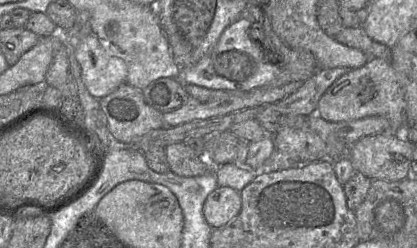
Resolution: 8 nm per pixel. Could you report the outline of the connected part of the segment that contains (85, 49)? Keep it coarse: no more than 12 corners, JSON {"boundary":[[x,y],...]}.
{"boundary":[[93,33],[75,57],[88,92],[101,99],[126,83],[127,65]]}

